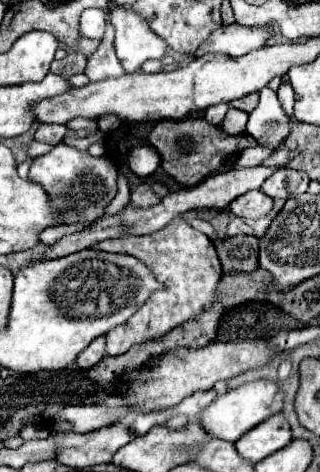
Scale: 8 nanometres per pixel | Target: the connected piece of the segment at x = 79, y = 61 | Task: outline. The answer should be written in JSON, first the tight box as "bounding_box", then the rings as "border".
{"bounding_box":[50,52,88,78],"border":[[[72,52],[72,54],[68,54],[68,56],[62,58],[62,60],[54,60],[52,66],[50,66],[50,72],[60,74],[60,76],[66,78],[66,76],[84,72],[86,62],[88,62],[88,56],[86,56],[86,54],[82,54],[82,52]]]}

